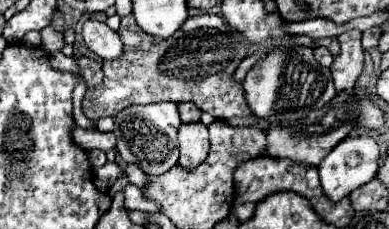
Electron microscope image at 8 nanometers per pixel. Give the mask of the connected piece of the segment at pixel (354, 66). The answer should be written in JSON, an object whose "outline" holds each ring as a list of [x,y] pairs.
{"outline":[[[347,30],[337,37],[340,52],[331,64],[333,81],[337,92],[351,92],[357,76],[363,70],[362,32]]]}

